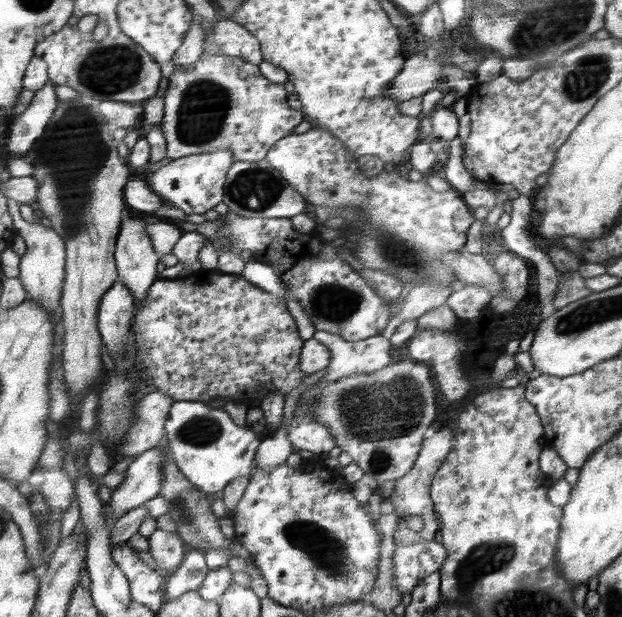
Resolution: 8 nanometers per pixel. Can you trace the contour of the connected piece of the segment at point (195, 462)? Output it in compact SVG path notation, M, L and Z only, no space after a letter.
M198 401L175 402L165 424L165 438L169 443L171 459L186 479L202 492L217 493L227 483L255 471L258 445L274 434L267 428L263 435L254 432L248 424L236 425L223 408L212 408Z

